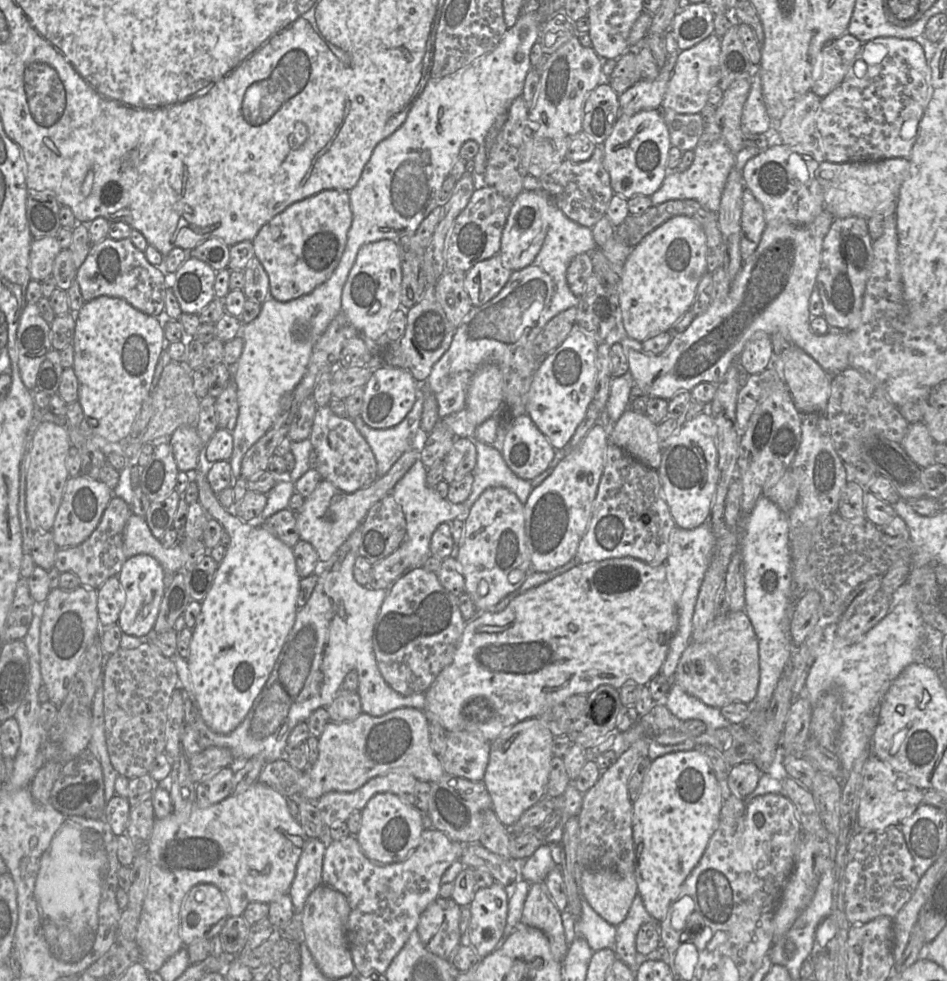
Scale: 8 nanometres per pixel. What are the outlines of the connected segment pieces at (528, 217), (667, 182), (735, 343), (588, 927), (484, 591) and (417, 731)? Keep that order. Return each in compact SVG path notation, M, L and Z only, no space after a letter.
M523 190L512 202L502 232L499 255L505 268L521 270L530 265L539 253L550 225L550 197L544 191Z
M723 141L698 144L694 150L694 160L691 166L681 173L669 172L661 187L650 196L652 206L660 205L670 200L695 200L703 208L717 213L727 178L735 164L736 154Z
M824 210L820 213L815 220L805 226L794 226L794 225L767 225L761 241L756 248L752 256L747 260L743 261L743 265L737 276L731 283L731 287L728 295L723 300L711 300L709 308L701 315L695 317L691 324L687 327L685 331L674 336L667 346L667 348L659 355L650 355L647 353L640 353L635 351L629 346L623 346L624 351L628 358L629 363L629 372L632 374L634 379L634 384L638 385L647 396L650 398L662 398L665 400L670 400L675 394L681 391L691 391L696 385L701 382L710 382L715 385L719 384L725 377L729 367L734 363L738 362L738 357L742 353L746 343L751 339L751 337L758 331L764 331L769 336L780 333L786 339L790 339L792 343L804 350L808 355L810 355L826 372L829 376L835 376L836 374L849 368L849 354L851 351L851 339L849 332L839 332L839 333L826 333L824 335L817 335L813 333L810 328L810 320L812 318L809 311L809 299L812 294L812 291L816 287L816 280L818 272L821 266L821 256L822 256L822 245L823 240L828 233L832 222L834 221L834 216L827 210Z
M578 887L581 901L581 915L575 921L575 930L582 936L595 952L602 949L614 949L616 941L616 926L609 924L599 916L586 901Z
M489 487L479 496L465 518L465 531L462 541L457 546L455 558L465 579L465 593L470 596L478 613L490 612L490 609L504 597L522 586L526 577L518 583L512 584L508 581L508 574L512 570L522 570L526 572L526 576L533 571L526 544L524 504L516 494L504 487Z
M411 707L398 708L380 717L361 712L351 721L329 721L318 747L317 761L305 770L310 784L298 796L313 802L328 792L353 792L371 778L389 771L403 771L426 782L435 782L445 774L430 744L427 716Z

